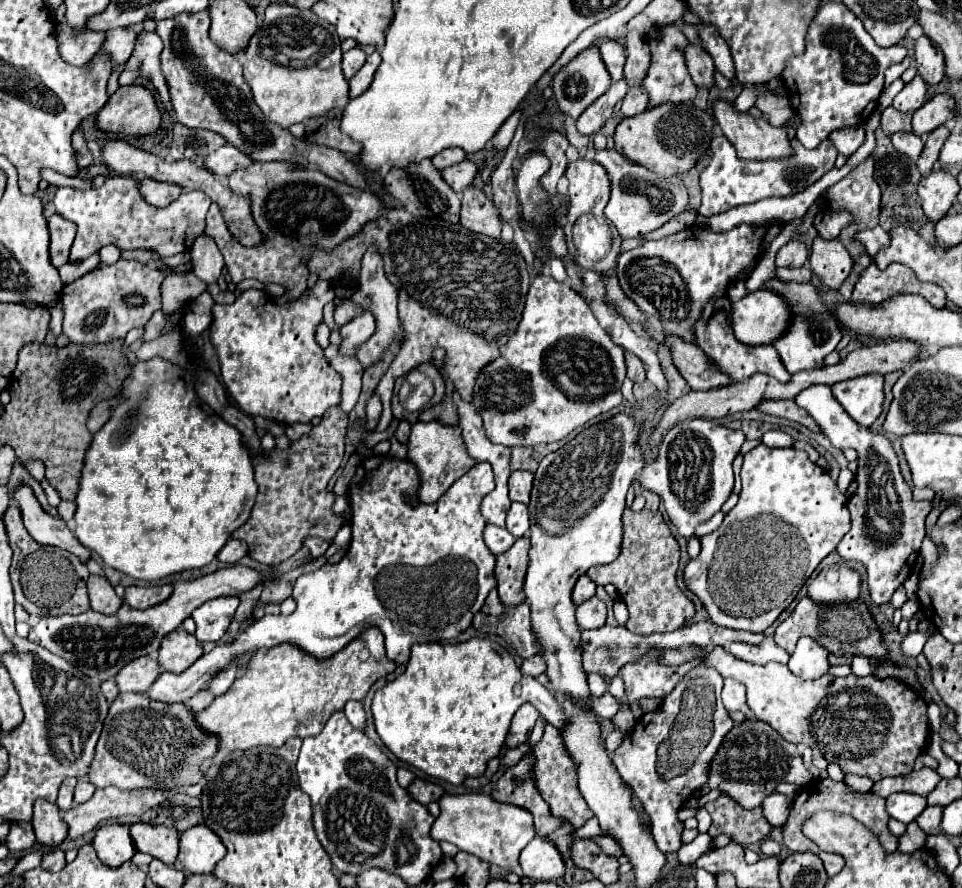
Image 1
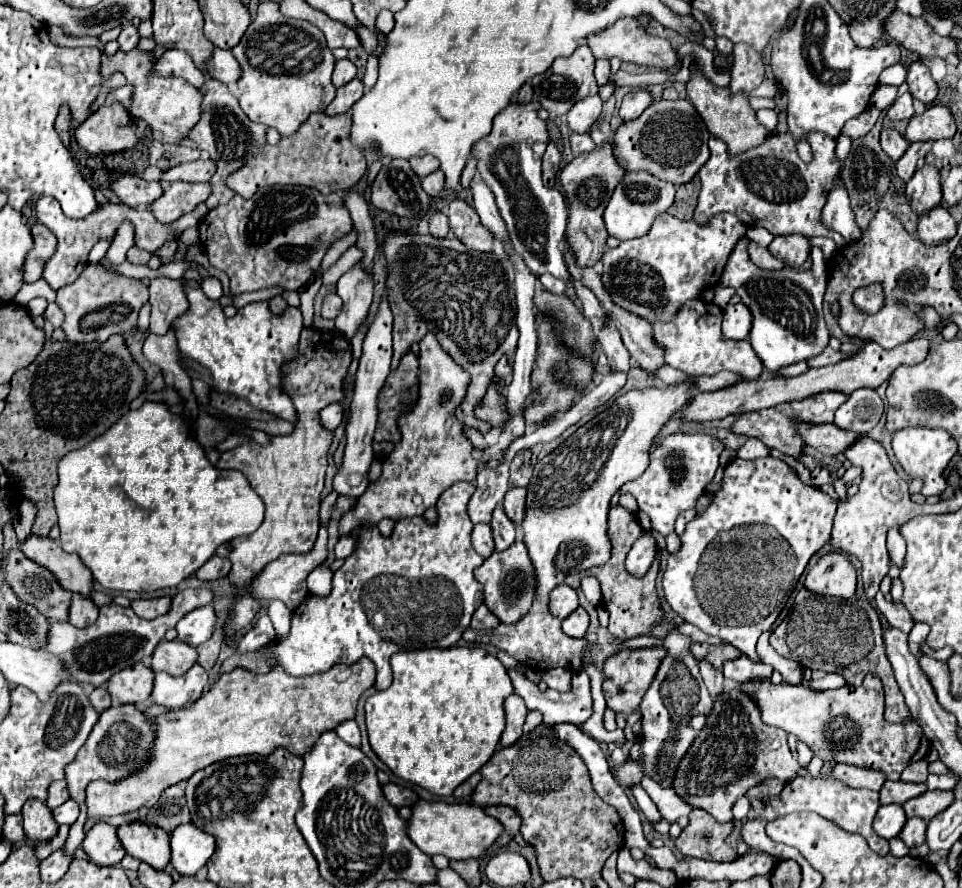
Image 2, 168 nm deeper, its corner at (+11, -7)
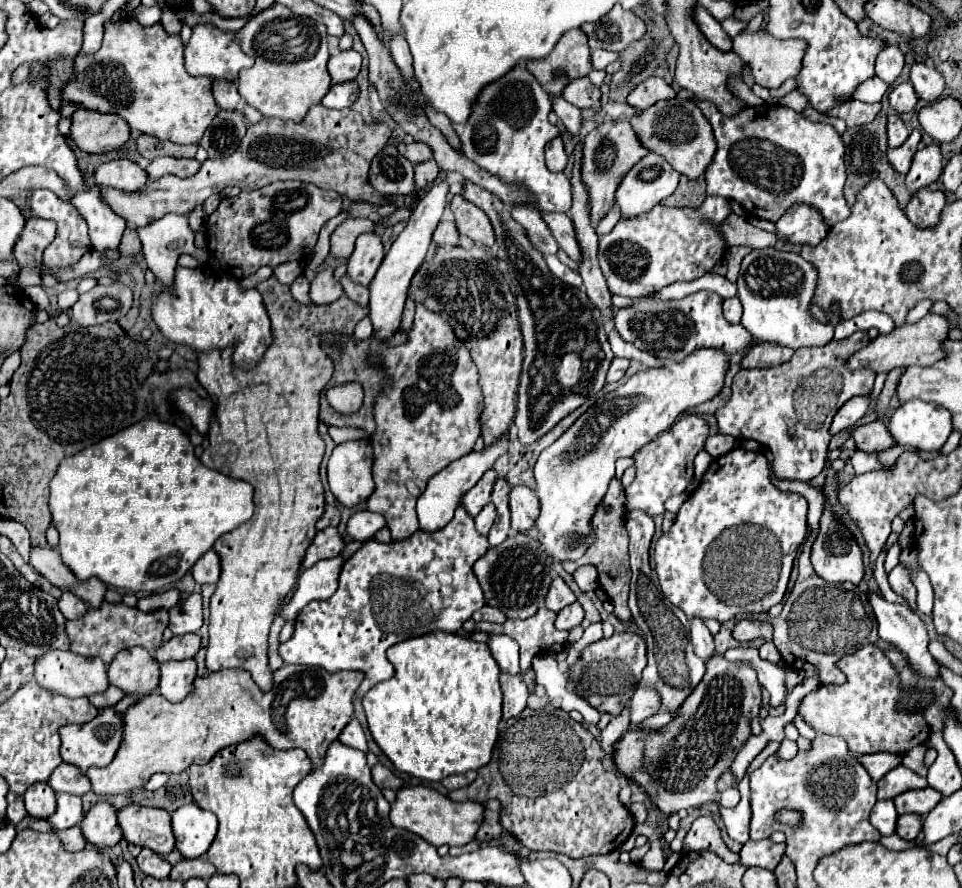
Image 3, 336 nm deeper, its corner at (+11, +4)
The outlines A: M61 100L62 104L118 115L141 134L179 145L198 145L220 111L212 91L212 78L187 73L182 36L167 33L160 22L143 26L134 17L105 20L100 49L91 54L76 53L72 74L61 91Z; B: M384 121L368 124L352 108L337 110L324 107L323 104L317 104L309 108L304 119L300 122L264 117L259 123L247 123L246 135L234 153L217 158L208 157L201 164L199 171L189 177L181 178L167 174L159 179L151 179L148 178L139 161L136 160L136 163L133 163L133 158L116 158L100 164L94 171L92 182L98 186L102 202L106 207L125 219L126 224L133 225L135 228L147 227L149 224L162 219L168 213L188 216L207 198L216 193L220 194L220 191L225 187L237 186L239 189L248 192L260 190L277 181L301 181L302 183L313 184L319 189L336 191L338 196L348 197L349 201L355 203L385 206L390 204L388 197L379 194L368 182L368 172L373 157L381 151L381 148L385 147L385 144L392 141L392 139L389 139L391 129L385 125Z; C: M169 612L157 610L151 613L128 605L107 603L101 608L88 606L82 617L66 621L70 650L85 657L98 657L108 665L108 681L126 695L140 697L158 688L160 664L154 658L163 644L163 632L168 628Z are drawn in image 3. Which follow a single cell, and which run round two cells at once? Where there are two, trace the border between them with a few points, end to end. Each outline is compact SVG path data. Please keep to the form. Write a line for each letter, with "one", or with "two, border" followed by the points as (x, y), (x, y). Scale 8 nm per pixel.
A: one
B: two, border (148, 178), (136, 190), (123, 190), (113, 186), (98, 186)
C: two, border (153, 656), (142, 646), (135, 645), (121, 650), (108, 666)

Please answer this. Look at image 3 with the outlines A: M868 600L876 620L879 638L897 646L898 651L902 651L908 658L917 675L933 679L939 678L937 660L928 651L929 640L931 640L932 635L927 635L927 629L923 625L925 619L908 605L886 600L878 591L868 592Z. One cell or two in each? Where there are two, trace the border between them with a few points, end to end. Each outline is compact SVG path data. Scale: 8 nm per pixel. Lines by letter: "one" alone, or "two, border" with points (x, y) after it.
A: one

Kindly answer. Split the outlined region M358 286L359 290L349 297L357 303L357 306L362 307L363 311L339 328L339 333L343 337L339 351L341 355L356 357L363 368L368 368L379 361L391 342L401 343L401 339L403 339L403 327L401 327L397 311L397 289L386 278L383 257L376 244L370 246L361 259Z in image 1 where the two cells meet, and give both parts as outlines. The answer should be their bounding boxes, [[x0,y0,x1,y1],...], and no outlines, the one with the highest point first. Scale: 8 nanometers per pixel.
[[349,244,403,368],[339,310,376,357]]

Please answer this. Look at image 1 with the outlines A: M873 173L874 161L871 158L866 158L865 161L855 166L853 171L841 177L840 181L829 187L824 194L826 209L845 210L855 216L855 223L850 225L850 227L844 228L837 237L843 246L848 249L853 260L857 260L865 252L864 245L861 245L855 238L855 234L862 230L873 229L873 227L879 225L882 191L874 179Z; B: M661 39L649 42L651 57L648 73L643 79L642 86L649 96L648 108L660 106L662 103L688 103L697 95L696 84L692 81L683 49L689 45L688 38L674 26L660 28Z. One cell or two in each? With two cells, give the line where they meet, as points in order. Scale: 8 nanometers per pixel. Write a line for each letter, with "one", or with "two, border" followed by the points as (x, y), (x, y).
A: one
B: one

